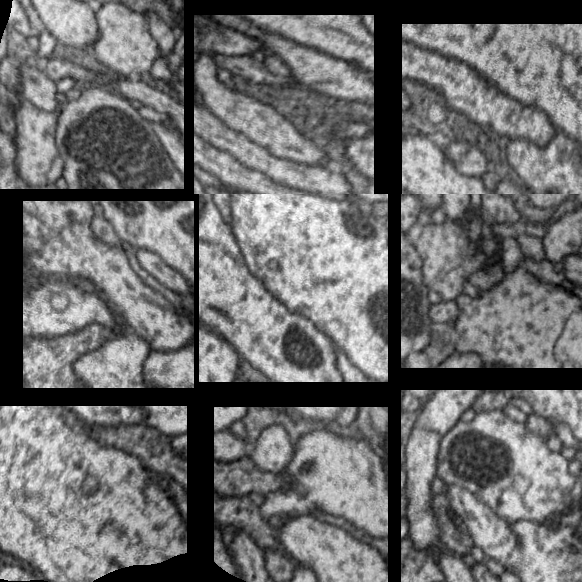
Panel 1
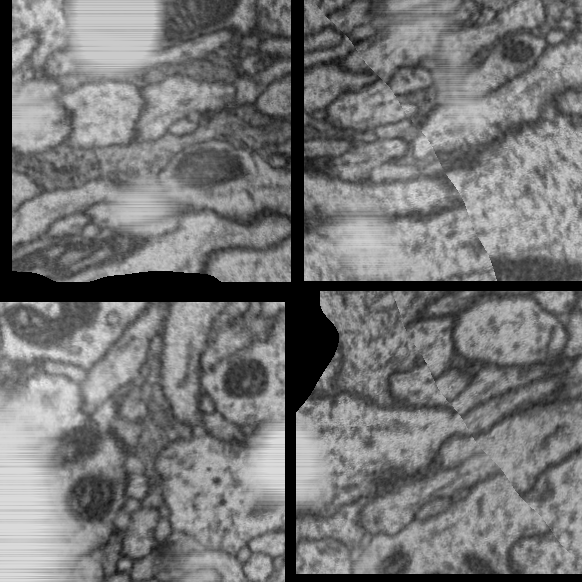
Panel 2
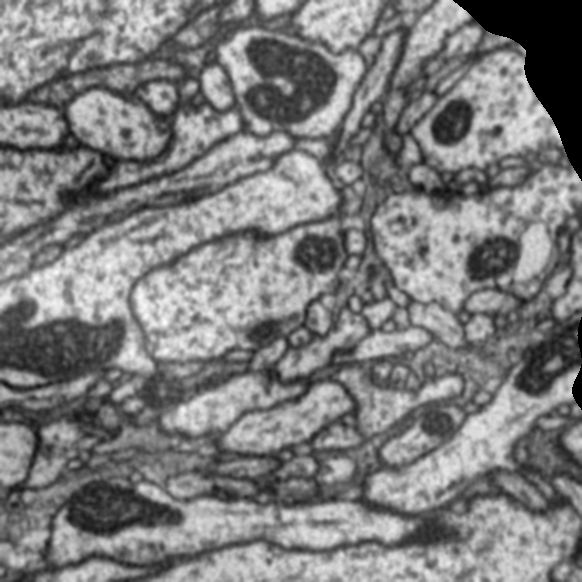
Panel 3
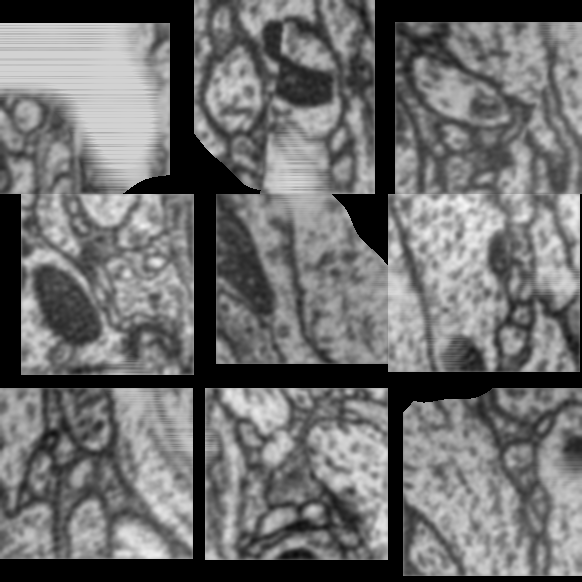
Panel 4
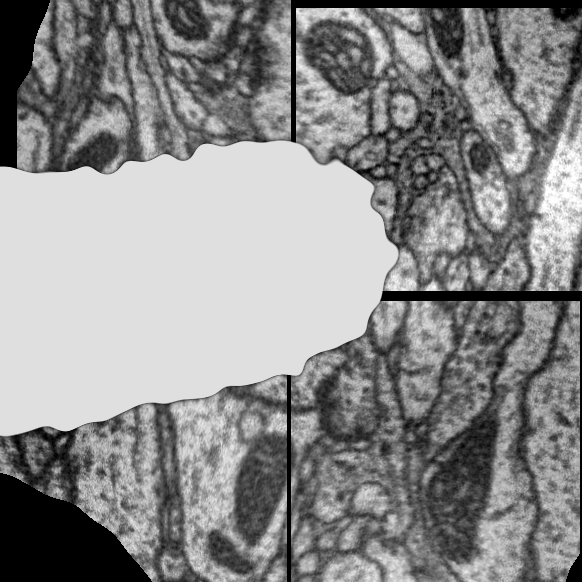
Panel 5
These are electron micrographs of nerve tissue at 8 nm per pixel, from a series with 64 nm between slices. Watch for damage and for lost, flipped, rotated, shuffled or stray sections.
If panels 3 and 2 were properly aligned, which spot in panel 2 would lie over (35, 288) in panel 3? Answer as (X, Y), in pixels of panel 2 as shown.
(408, 543)

